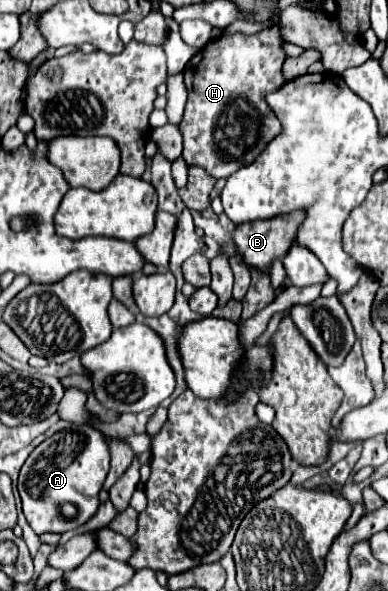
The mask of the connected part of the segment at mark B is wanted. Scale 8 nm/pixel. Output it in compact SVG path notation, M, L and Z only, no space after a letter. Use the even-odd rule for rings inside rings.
M298 210L298 212L288 214L288 216L276 216L270 220L238 224L236 230L232 232L236 256L242 260L242 264L246 268L256 268L258 272L268 272L270 266L274 264L274 260L282 260L286 256L286 252L290 250L290 246L294 244L296 230L298 230L298 224L302 222L302 216L304 216L304 212Z

